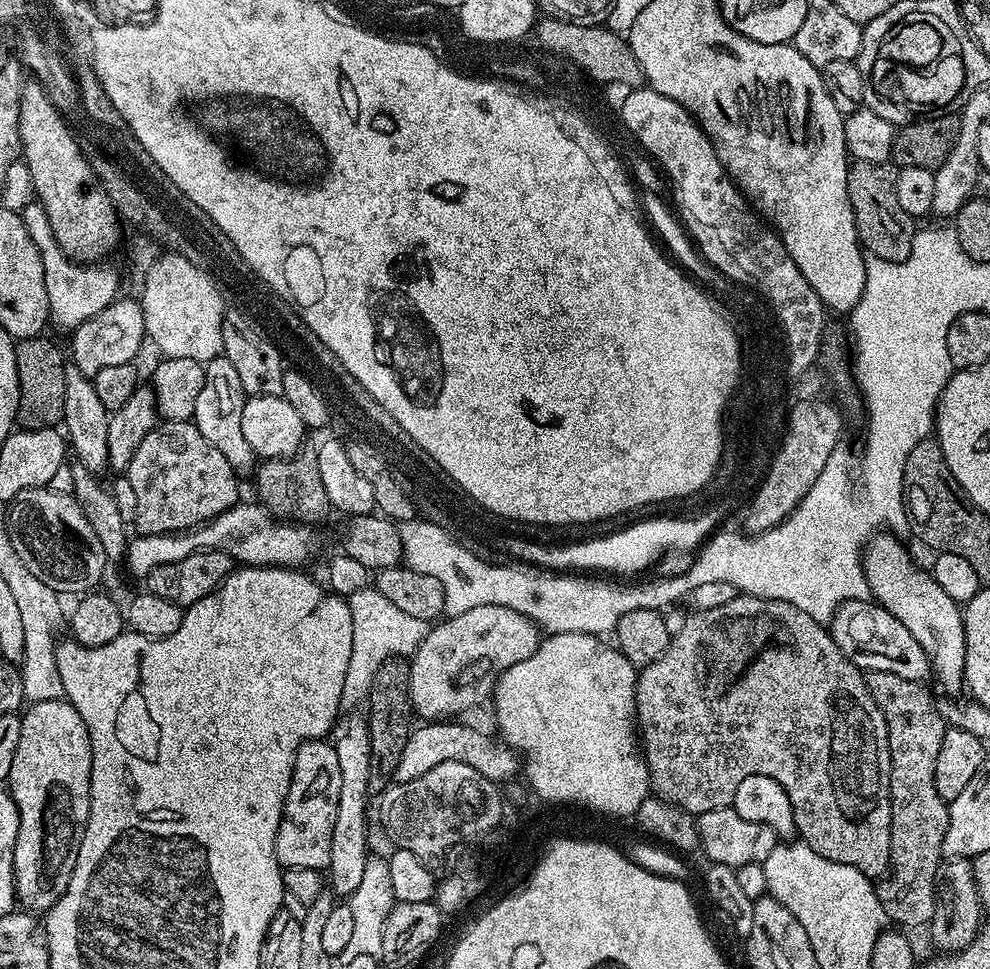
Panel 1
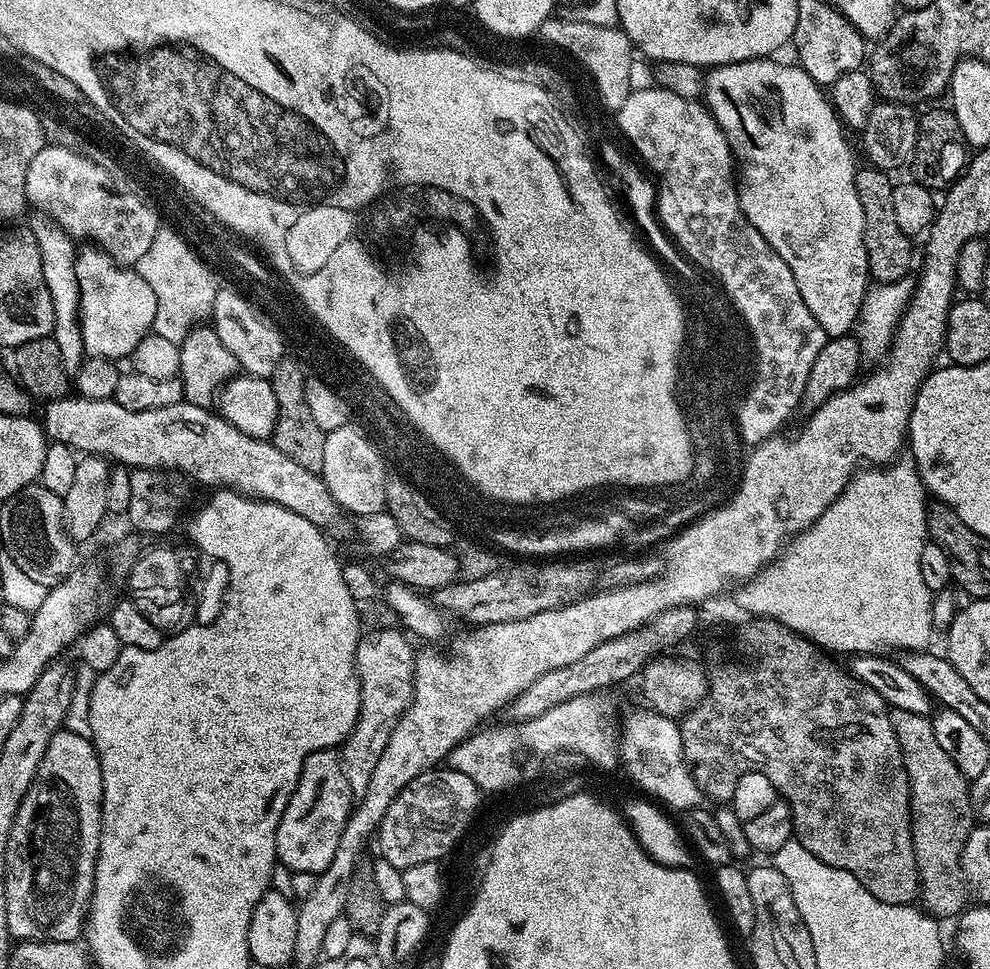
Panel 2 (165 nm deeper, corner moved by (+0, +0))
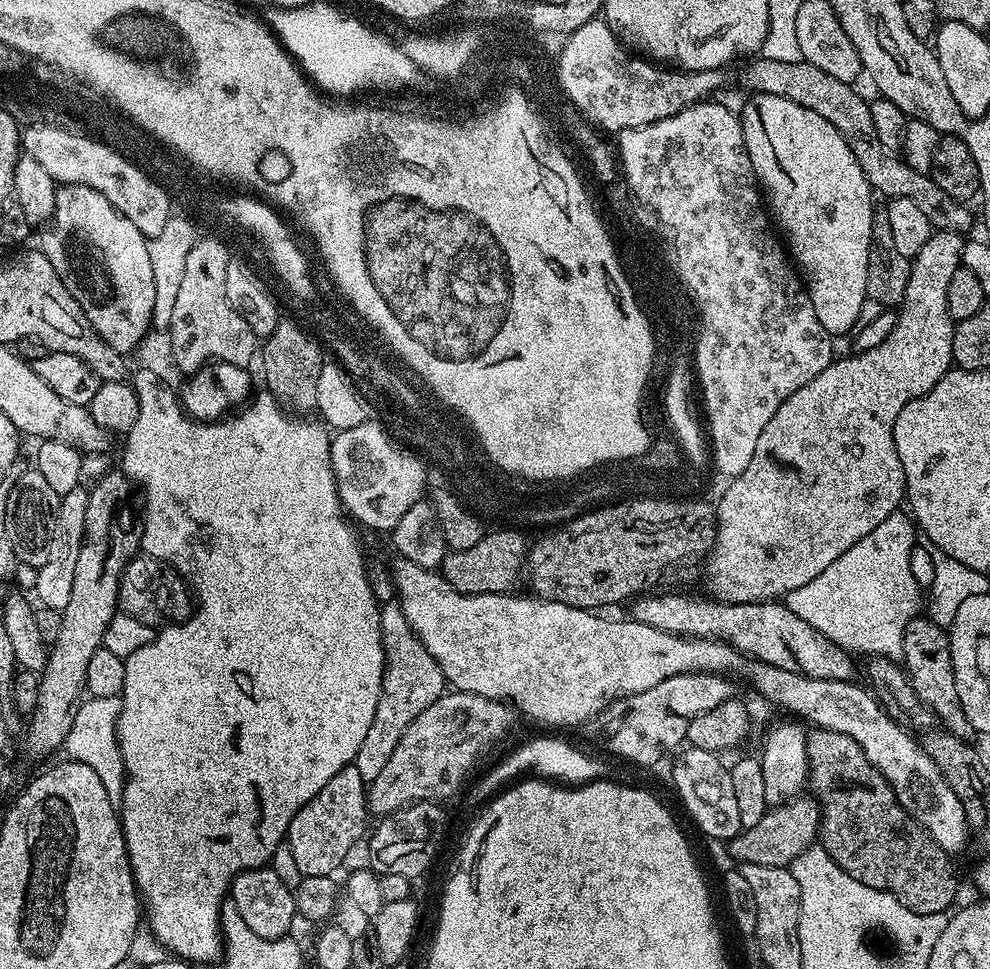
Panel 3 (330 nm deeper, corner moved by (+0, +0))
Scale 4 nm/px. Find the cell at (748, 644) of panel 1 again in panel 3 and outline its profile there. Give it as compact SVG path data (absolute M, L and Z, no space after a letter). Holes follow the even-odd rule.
M826 728L809 731L808 784L811 795L820 805L819 847L824 848L826 854L830 854L830 858L834 858L834 862L838 862L838 866L850 874L850 878L862 882L862 886L889 892L898 898L898 902L902 902L902 906L906 906L906 910L914 910L918 914L947 913L957 903L953 857L944 852L942 846L934 842L934 838L930 838L928 831L919 822L906 814L890 782L886 782L870 758L862 754L862 746L858 746L854 738Z

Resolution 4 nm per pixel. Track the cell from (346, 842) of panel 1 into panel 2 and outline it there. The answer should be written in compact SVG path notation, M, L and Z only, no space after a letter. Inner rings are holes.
M399 627L396 628L365 631L358 642L356 677L360 679L360 713L354 730L339 749L342 770L350 782L353 797L356 798L366 794L366 786L370 786L370 774L374 774L374 766L378 766L378 758L382 758L382 750L386 750L386 742L390 742L394 726L412 701L414 666L418 652L417 649L412 649L413 641Z

